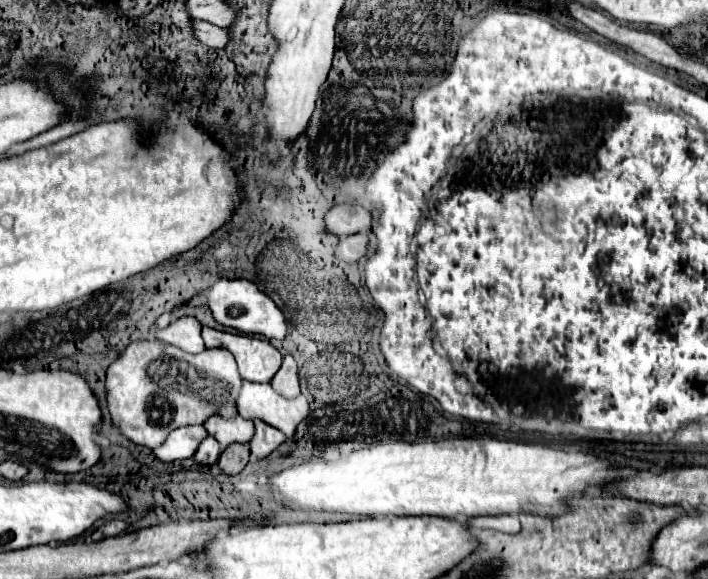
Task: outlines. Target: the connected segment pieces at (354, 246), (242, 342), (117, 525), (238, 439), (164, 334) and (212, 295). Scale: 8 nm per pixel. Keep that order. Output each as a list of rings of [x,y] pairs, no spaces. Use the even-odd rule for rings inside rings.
[[[355,233],[341,239],[335,255],[347,263],[357,263],[361,257],[365,257],[367,245],[369,245],[369,233]]]
[[[203,327],[203,339],[207,347],[225,347],[235,355],[239,375],[245,381],[269,383],[273,375],[279,371],[283,355],[265,339],[217,331],[211,327]]]
[[[115,519],[115,521],[105,523],[101,529],[97,529],[95,535],[101,537],[101,539],[109,539],[109,537],[119,537],[119,535],[123,535],[125,531],[127,531],[127,523]]]
[[[241,415],[235,419],[223,419],[223,417],[209,417],[205,421],[205,429],[209,435],[213,435],[221,449],[227,449],[233,443],[247,445],[253,437],[253,421],[245,421]]]
[[[181,317],[163,329],[155,329],[155,337],[187,353],[201,353],[205,349],[201,339],[201,323],[195,317]]]
[[[221,279],[211,289],[203,293],[207,297],[207,305],[213,311],[213,317],[231,329],[241,333],[257,333],[267,339],[285,339],[287,335],[287,319],[283,311],[271,301],[269,295],[259,291],[259,287],[247,279]]]

